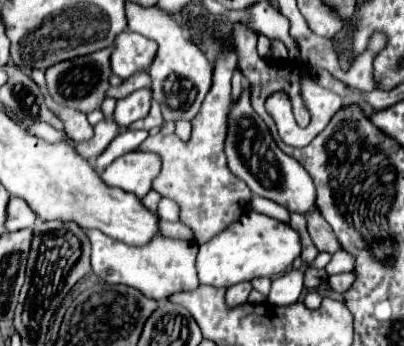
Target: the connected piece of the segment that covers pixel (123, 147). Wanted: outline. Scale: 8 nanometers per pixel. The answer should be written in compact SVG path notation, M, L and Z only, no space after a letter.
M126 129L122 131L106 149L102 155L98 155L96 159L96 169L104 169L108 167L116 157L128 153L128 151L134 151L144 139L148 137L148 131L136 131L136 129Z

